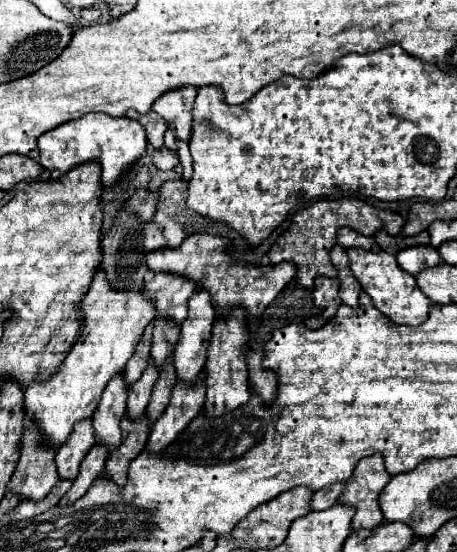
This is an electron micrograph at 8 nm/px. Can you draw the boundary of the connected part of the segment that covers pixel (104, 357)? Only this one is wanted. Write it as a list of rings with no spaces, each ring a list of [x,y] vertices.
[[[103,269],[95,273],[93,285],[83,301],[83,311],[87,319],[83,323],[81,337],[59,365],[57,373],[53,373],[49,381],[35,381],[25,387],[27,415],[47,435],[47,443],[51,447],[59,447],[69,437],[77,421],[83,421],[95,413],[107,381],[127,365],[145,325],[149,325],[157,315],[153,301],[145,301],[141,289],[135,285],[123,291],[113,289]]]

